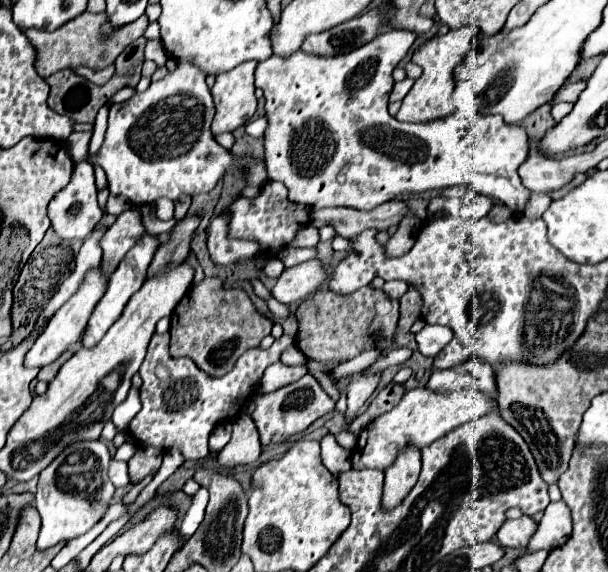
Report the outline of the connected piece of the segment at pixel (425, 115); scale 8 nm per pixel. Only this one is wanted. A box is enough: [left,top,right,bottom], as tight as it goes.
[397,26,481,122]

